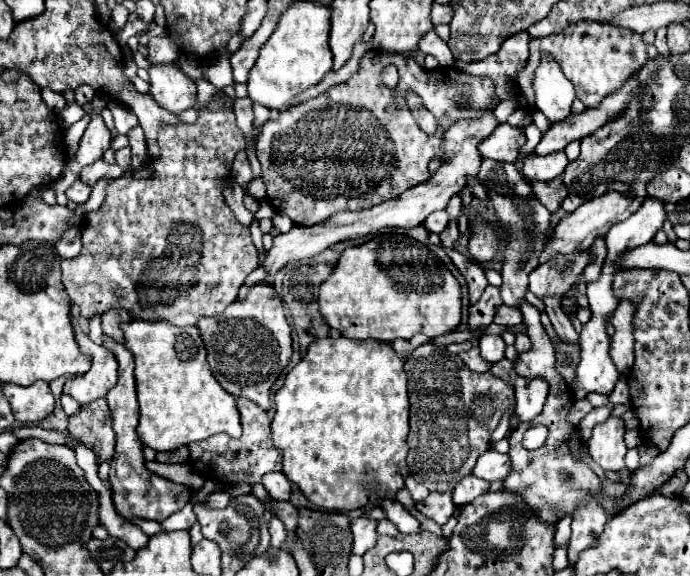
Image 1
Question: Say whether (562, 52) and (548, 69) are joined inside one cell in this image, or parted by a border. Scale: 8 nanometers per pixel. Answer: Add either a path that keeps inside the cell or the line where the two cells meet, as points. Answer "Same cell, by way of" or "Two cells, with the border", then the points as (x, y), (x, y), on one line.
Two cells, with the border (535, 94), (533, 88), (535, 70), (542, 62), (544, 55), (551, 55), (552, 59), (555, 59), (557, 64), (559, 64), (563, 74), (573, 83)

